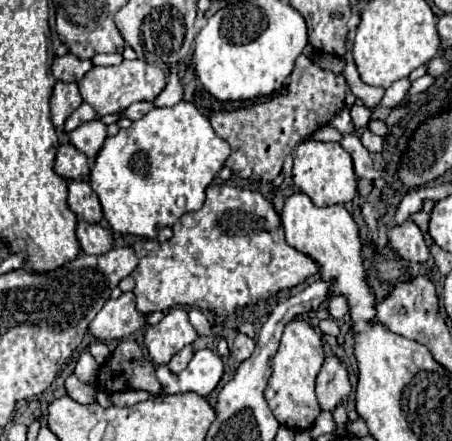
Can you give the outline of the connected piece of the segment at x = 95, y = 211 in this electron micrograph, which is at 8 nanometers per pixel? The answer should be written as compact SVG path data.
M72 180L68 184L68 206L78 218L90 224L96 224L102 220L100 200L90 188L90 184L84 180Z

